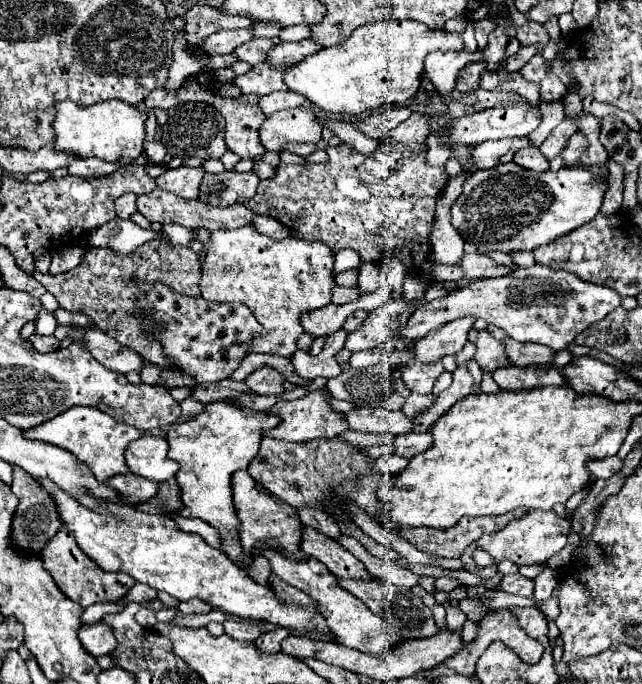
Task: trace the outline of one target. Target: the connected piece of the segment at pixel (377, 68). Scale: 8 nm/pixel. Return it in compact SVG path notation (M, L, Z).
M383 20L357 28L343 44L329 46L319 50L313 56L307 56L299 64L293 64L285 72L285 84L289 90L305 96L309 102L319 106L325 112L337 114L361 114L365 110L383 106L383 104L403 104L419 88L423 60L433 50L463 50L463 40L451 36L445 30L431 30L425 24L413 20Z

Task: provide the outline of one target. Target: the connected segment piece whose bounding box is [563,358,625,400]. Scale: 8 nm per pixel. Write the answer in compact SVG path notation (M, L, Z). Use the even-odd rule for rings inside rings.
M575 358L573 364L563 368L563 374L575 392L595 392L611 400L625 400L625 392L607 380L607 364L601 360Z

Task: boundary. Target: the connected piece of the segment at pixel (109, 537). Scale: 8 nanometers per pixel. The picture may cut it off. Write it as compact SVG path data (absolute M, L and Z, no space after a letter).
M51 480L35 482L53 498L61 516L61 524L71 528L79 548L103 570L127 572L137 582L149 584L155 590L163 590L181 602L199 598L223 612L231 612L243 618L267 620L289 630L319 630L321 634L329 632L323 616L315 614L311 608L291 608L281 604L269 586L255 584L243 568L235 566L217 548L211 548L199 534L179 532L167 514L143 514L127 504L111 504L105 516L91 512L91 508L85 508L77 498L55 488Z

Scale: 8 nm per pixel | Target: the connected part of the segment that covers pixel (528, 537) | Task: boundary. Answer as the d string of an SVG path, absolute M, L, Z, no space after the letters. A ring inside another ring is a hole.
M529 512L527 516L523 516L521 520L513 520L511 524L507 524L507 528L501 528L499 532L491 532L487 536L481 536L479 540L475 540L473 544L469 544L461 556L463 568L469 572L475 572L479 576L495 576L498 572L497 564L477 569L475 563L471 560L471 554L478 548L483 548L485 552L489 552L495 562L501 560L511 560L516 565L545 564L551 556L555 556L565 544L567 544L567 532L571 528L571 522L557 516L555 512ZM523 524L523 528L521 528ZM539 546L539 548L537 548Z

